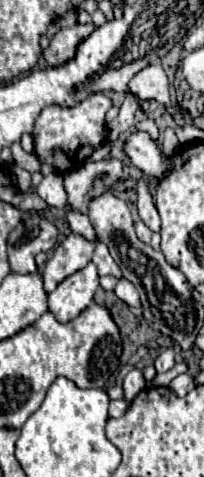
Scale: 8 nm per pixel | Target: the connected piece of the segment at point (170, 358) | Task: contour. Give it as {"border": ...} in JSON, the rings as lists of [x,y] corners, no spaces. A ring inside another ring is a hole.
{"border":[[[167,347],[167,349],[163,349],[163,351],[159,353],[159,357],[155,359],[155,369],[157,369],[157,373],[165,373],[165,371],[169,371],[173,365],[175,365],[175,351],[173,351],[173,347]]]}

